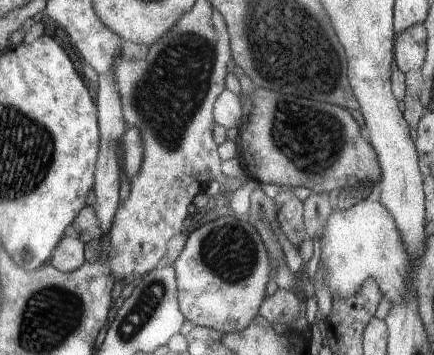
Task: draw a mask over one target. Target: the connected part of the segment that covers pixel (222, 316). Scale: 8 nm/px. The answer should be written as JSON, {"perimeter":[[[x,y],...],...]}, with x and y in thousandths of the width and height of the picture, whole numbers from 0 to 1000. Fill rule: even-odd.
{"perimeter":[[[528,606],[532,611],[505,611],[440,651],[396,746],[408,806],[408,859],[422,899],[445,921],[493,927],[516,941],[560,932],[583,904],[606,854],[611,803],[622,777],[618,718],[597,656],[565,614]]]}

